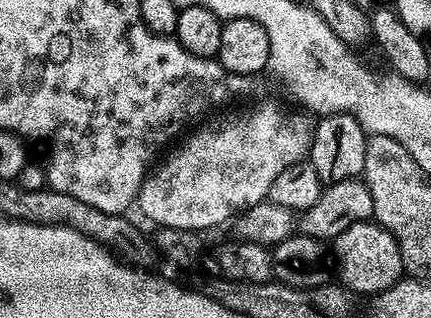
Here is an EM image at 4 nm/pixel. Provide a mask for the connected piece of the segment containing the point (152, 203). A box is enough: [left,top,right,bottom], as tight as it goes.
[137,101,313,231]

